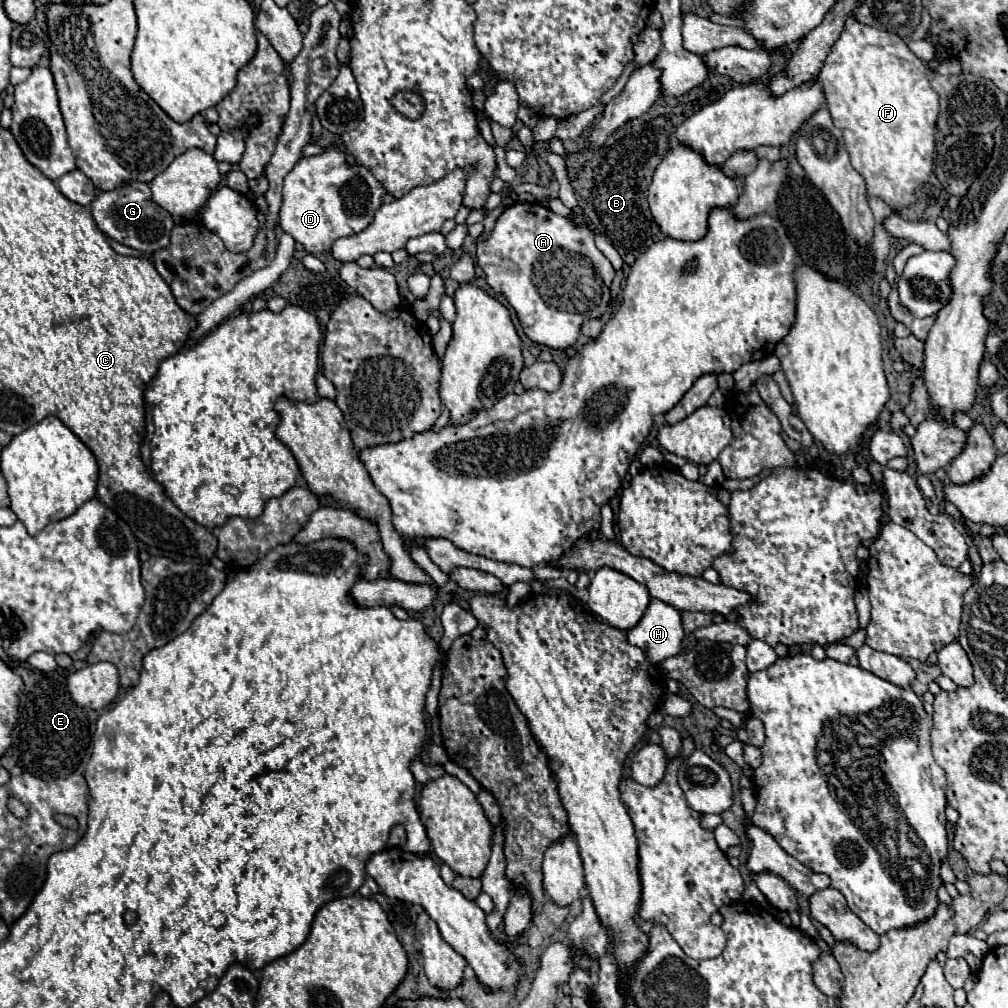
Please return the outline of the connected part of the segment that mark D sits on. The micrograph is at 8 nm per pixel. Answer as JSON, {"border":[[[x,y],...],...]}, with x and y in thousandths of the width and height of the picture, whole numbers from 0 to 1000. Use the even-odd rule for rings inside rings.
{"border":[[[324,144],[318,154],[301,156],[283,176],[277,223],[283,231],[291,233],[303,249],[311,253],[328,251],[334,237],[354,233],[354,229],[370,221],[370,213],[374,205],[378,205],[382,191],[378,180],[364,166],[346,162],[344,152],[334,144]]]}

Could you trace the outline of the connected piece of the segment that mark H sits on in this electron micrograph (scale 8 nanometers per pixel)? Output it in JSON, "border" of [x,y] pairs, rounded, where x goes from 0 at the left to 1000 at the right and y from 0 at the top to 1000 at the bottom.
{"border":[[[646,594],[636,616],[622,626],[622,636],[638,644],[648,658],[656,658],[662,652],[676,648],[676,634],[680,626],[670,602]]]}

